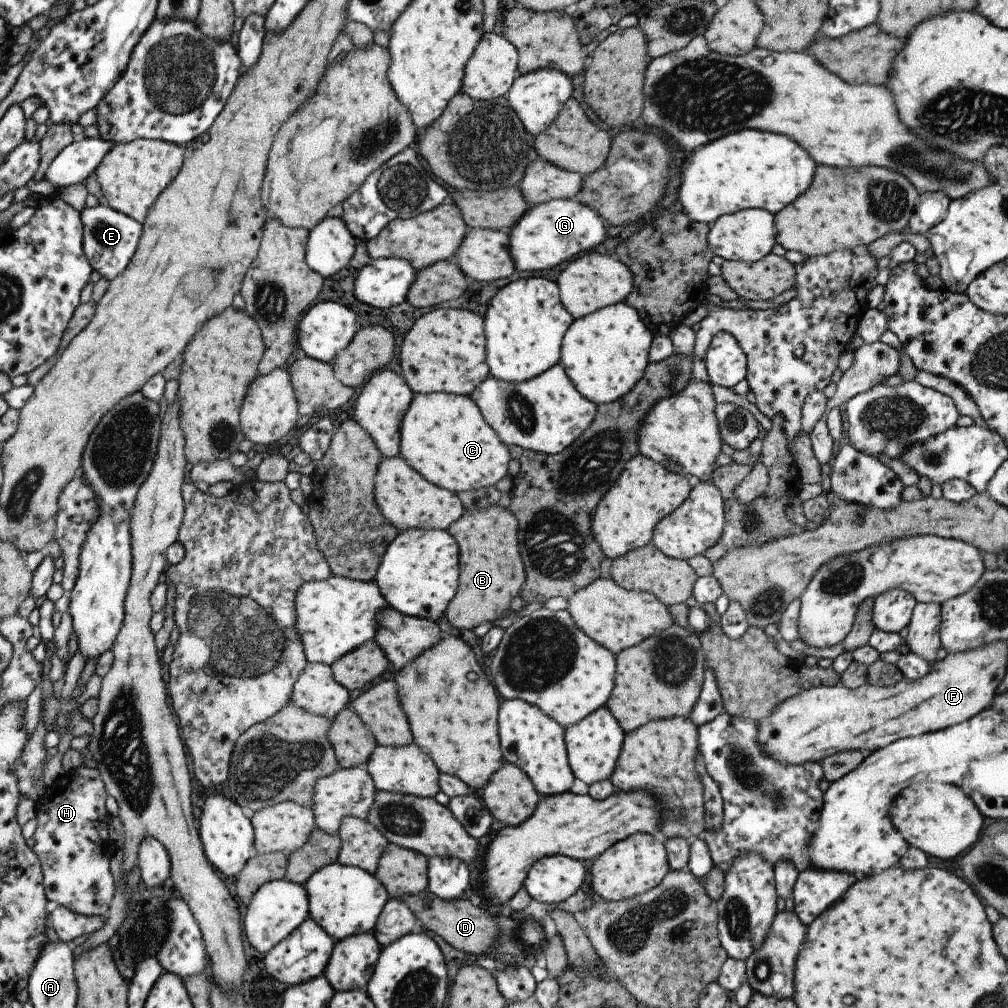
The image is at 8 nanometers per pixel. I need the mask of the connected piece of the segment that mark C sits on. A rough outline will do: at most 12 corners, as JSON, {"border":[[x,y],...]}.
{"border":[[415,393],[399,452],[449,492],[494,485],[509,452],[469,395]]}

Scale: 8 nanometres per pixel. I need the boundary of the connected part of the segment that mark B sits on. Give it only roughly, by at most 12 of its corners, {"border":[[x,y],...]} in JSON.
{"border":[[464,509],[446,531],[459,551],[444,615],[493,622],[525,571],[509,509]]}

